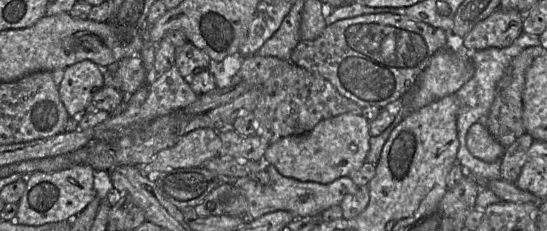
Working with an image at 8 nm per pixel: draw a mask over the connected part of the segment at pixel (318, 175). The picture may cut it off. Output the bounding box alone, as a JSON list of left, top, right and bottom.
[263,113,370,184]

